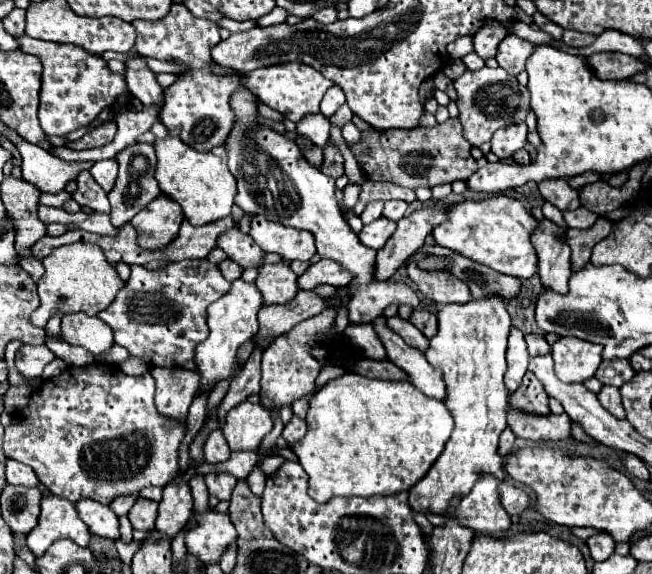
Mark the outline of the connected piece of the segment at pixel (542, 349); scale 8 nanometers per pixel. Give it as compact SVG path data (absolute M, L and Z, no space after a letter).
M531 333L531 335L525 335L525 341L527 341L527 349L529 349L529 355L531 355L531 357L535 357L535 355L545 355L545 353L551 351L551 347L549 347L549 343L545 341L543 335Z

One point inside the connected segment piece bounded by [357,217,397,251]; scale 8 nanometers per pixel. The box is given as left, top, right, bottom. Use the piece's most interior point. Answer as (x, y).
(375, 235)

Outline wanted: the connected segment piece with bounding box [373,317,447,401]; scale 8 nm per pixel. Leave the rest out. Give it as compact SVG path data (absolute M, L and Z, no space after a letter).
M377 317L377 321L373 321L373 325L375 325L375 331L377 331L381 343L385 345L389 361L395 363L397 367L401 367L409 375L409 383L413 387L417 387L421 393L425 393L427 397L445 401L447 391L445 391L445 383L443 383L443 373L439 369L435 369L419 349L407 345L393 331L387 331L385 317Z

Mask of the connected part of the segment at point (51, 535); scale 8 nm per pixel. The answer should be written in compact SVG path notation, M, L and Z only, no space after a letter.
M47 495L41 499L41 515L37 527L27 535L27 545L33 555L41 555L49 543L57 539L71 539L81 547L89 543L91 533L77 515L75 503Z

